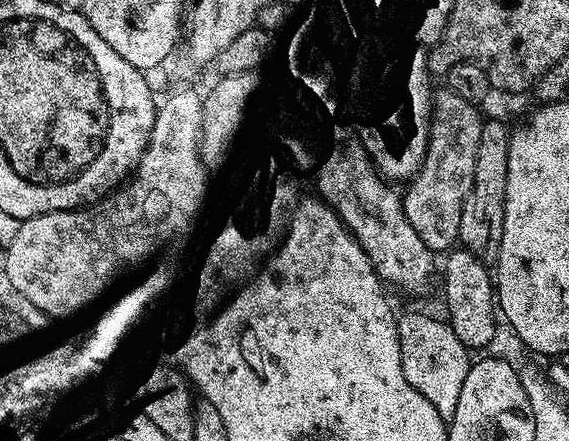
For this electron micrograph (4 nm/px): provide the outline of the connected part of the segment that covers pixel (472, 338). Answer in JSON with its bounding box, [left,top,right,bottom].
[442,248,498,351]

